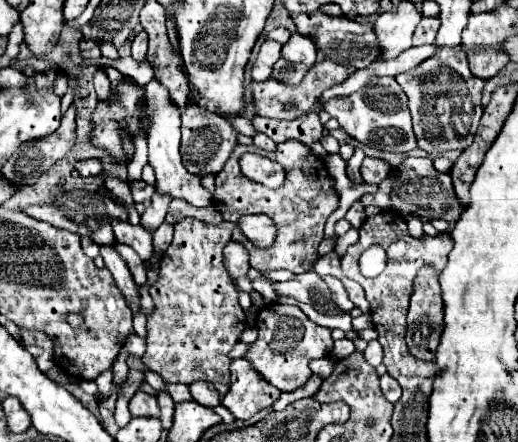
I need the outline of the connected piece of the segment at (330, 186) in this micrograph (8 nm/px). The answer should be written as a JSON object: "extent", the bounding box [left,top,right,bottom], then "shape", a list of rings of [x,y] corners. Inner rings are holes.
{"extent":[214,142,340,272],"shape":[[[280,142],[276,150],[264,152],[256,146],[236,146],[234,154],[230,154],[226,166],[216,176],[216,192],[214,192],[214,206],[220,210],[222,216],[238,216],[238,208],[250,208],[252,214],[268,214],[276,222],[278,236],[268,250],[254,248],[240,230],[234,230],[232,240],[242,242],[250,254],[250,266],[258,272],[266,270],[290,270],[290,272],[308,272],[312,270],[312,262],[318,258],[318,244],[324,238],[324,224],[328,216],[338,208],[340,192],[334,186],[334,178],[326,170],[326,164],[318,160],[312,150],[304,142]],[[244,152],[262,152],[270,160],[276,160],[286,170],[286,180],[280,188],[270,190],[262,184],[248,180],[240,168],[238,158]]]}

